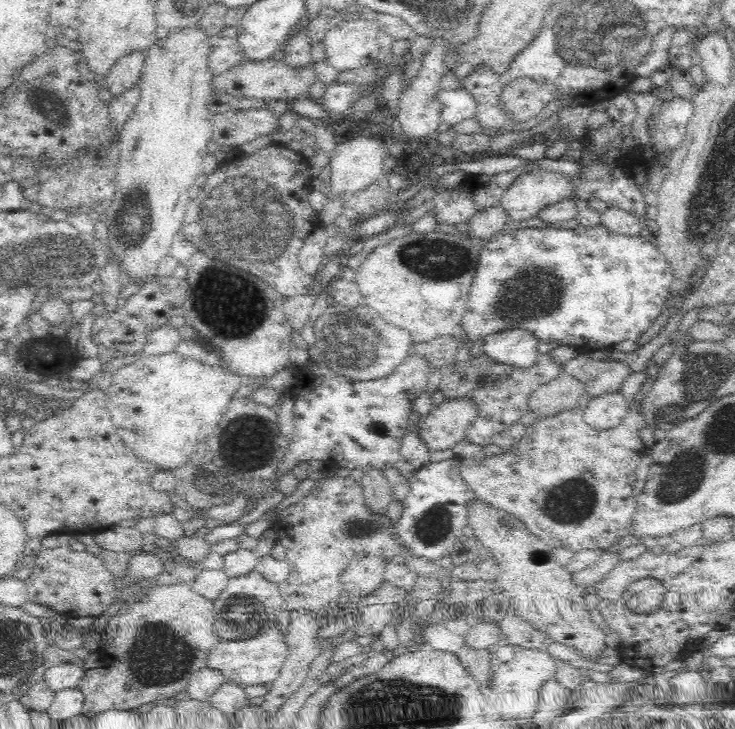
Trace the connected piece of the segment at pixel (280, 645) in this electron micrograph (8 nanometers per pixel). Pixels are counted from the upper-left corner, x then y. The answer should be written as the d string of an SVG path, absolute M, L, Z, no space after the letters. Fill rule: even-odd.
M272 620L264 631L256 637L238 641L220 641L206 659L206 667L224 677L224 683L234 683L241 687L266 685L279 678L279 672L287 657L286 635L276 629Z

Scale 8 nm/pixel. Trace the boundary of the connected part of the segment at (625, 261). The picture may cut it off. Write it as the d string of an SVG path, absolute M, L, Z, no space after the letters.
M602 223L593 227L578 225L574 229L552 228L552 227L526 227L512 230L510 233L495 235L480 247L479 264L472 282L470 294L468 294L467 308L464 313L462 324L458 330L463 328L471 340L484 338L493 332L498 332L510 327L528 329L541 341L560 340L561 345L575 347L578 352L592 352L608 347L615 347L621 340L630 339L635 341L654 322L669 296L669 286L672 282L672 271L664 257L652 243L650 234L639 236L624 236L608 230Z

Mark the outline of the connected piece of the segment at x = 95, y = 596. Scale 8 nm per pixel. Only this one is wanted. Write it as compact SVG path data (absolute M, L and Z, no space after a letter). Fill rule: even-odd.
M53 534L43 540L42 550L26 582L29 601L50 607L58 613L97 616L104 612L105 605L108 606L114 596L112 575L95 556L87 552L72 552L68 548L68 539L68 536Z

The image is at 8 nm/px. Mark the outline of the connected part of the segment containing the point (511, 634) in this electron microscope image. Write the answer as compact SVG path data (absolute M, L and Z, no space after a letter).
M510 611L499 624L501 633L506 636L506 644L530 650L545 648L548 637L533 628L526 619Z

